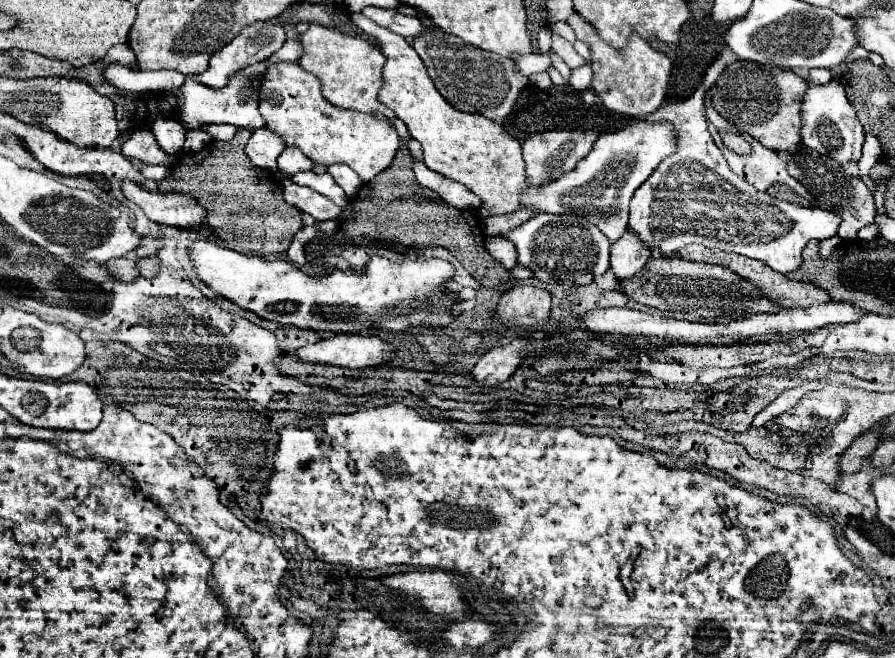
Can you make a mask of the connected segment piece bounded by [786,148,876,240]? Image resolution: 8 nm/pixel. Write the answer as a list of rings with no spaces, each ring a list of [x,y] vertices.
[[[800,148],[794,154],[788,156],[788,164],[786,170],[790,176],[794,176],[800,184],[804,184],[804,188],[812,194],[812,198],[818,202],[820,208],[830,208],[834,212],[842,212],[842,224],[838,228],[838,236],[842,240],[852,240],[856,238],[858,230],[866,224],[874,222],[876,216],[876,206],[874,206],[874,198],[868,192],[866,184],[844,172],[844,168],[834,162],[830,156],[820,156],[820,152],[808,150],[808,148]]]

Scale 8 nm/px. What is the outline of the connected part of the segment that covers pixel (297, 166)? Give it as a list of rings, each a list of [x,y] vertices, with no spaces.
[[[286,146],[278,156],[278,168],[288,172],[290,176],[298,172],[310,171],[313,165],[313,162],[294,146]]]

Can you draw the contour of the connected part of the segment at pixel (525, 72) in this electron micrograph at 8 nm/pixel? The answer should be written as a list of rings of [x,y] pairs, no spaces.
[[[514,54],[514,64],[516,64],[516,70],[522,74],[522,76],[532,76],[536,72],[546,72],[550,68],[550,58],[548,54],[524,54],[524,56],[516,56]]]

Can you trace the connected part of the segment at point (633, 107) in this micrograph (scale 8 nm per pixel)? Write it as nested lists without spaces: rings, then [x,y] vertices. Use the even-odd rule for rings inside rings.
[[[574,12],[568,18],[568,24],[574,28],[578,40],[586,42],[590,46],[592,52],[592,70],[594,70],[594,80],[592,80],[592,88],[596,90],[596,94],[602,98],[604,106],[612,112],[618,112],[622,116],[646,116],[650,112],[654,112],[666,94],[668,88],[668,80],[670,80],[670,70],[672,70],[672,60],[660,52],[654,50],[650,46],[648,40],[644,40],[638,32],[634,32],[628,40],[628,44],[622,50],[612,48],[608,42],[604,42],[596,28],[586,22],[578,12]]]

